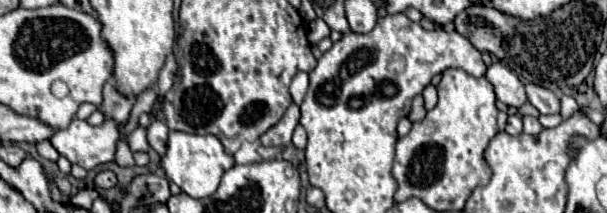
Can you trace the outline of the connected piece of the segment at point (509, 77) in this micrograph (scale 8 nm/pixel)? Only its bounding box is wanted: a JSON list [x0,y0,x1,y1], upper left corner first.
[486,63,528,107]

